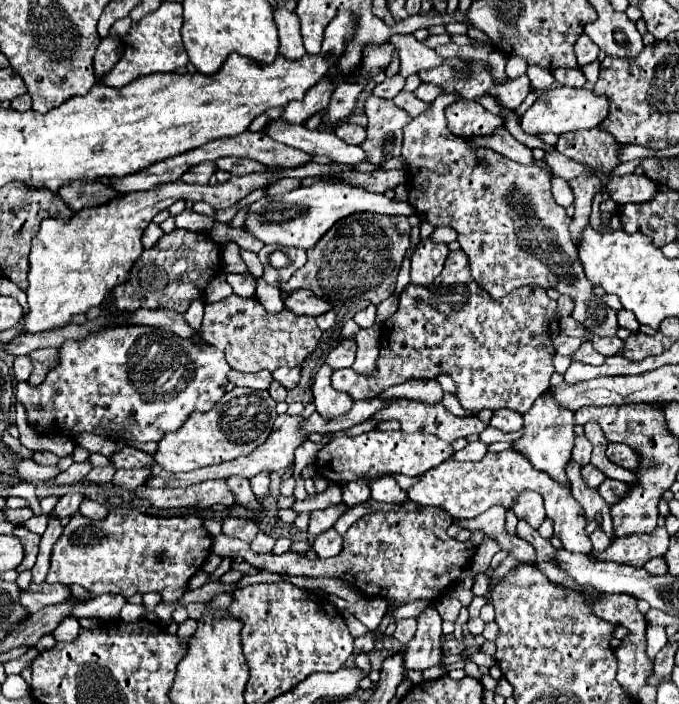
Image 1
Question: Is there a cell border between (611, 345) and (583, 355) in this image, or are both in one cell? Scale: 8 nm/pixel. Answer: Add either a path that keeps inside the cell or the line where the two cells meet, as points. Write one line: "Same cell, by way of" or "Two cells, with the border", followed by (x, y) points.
Two cells, with the border (590, 339), (592, 345), (594, 346), (594, 349), (596, 349), (598, 353), (601, 353), (606, 357)

